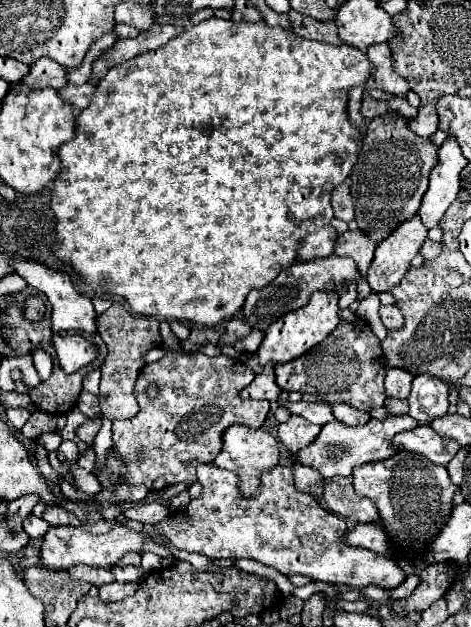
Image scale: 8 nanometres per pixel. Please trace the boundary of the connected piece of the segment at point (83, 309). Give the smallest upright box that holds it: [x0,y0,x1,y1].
[16,259,96,335]

